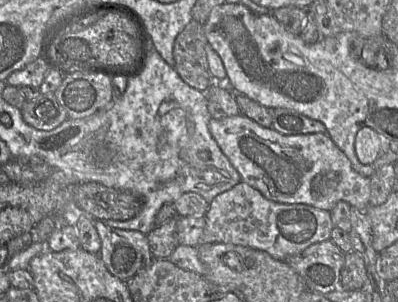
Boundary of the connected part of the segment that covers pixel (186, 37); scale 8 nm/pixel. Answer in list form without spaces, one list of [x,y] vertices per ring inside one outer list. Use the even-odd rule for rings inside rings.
[[[191,20],[186,27],[178,34],[174,41],[173,57],[174,68],[179,76],[191,87],[205,92],[209,86],[216,83],[210,74],[206,46],[208,41],[203,31],[203,25]]]

